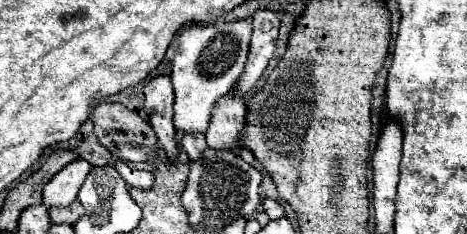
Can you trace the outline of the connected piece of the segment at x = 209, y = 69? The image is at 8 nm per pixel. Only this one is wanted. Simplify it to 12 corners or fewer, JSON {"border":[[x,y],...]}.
{"border":[[252,20],[190,26],[172,62],[174,128],[206,134],[244,70]]}

